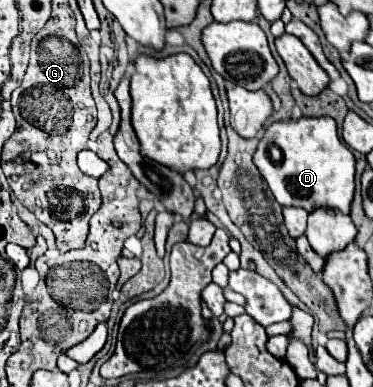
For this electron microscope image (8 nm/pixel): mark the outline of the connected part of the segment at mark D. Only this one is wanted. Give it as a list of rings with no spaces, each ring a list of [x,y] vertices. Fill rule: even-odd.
[[[301,117],[299,121],[279,121],[265,129],[253,157],[261,175],[265,177],[273,197],[283,207],[303,207],[313,211],[317,207],[351,211],[355,195],[355,157],[339,141],[337,123],[331,117]],[[271,147],[281,151],[281,161],[271,157]]]

